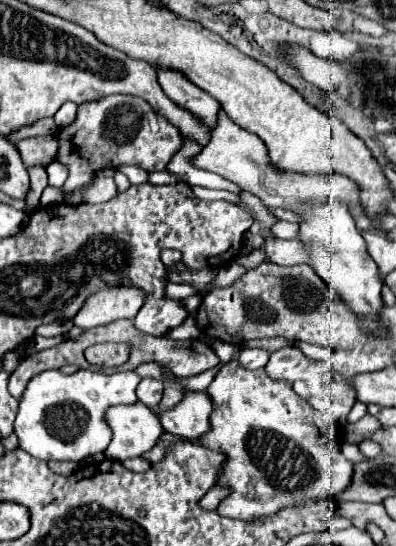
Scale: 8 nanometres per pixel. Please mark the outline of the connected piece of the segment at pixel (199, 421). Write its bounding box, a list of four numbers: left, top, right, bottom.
[161,393,213,441]

